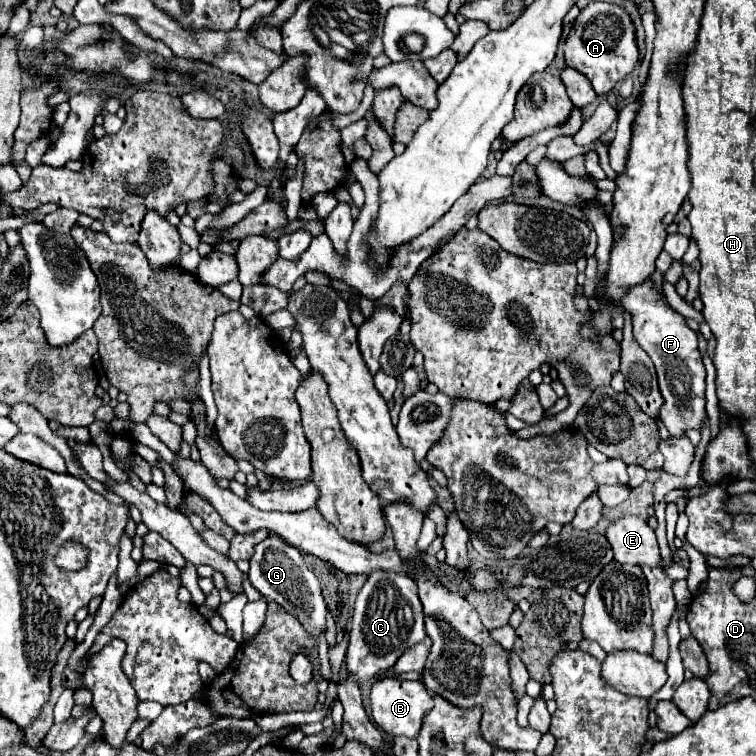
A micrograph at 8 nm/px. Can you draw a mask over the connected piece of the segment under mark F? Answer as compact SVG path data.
M650 278L638 286L630 286L630 290L620 298L620 306L632 316L634 338L656 366L660 392L664 396L664 406L660 410L664 426L668 426L670 434L684 434L688 428L700 430L706 404L706 368L698 352L696 334L686 326L684 316L670 308L666 296L654 288Z

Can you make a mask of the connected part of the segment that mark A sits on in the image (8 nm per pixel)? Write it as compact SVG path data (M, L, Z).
M590 2L580 10L564 44L566 66L584 74L598 96L606 96L622 78L638 64L638 48L634 42L634 24L630 16L614 4Z

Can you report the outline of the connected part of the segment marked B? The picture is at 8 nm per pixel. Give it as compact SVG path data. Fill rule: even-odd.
M382 678L372 684L370 692L370 708L372 708L372 718L374 722L390 736L408 736L416 738L420 728L422 728L422 718L428 710L432 710L434 700L424 690L422 682L408 682L408 680L398 680L398 678Z

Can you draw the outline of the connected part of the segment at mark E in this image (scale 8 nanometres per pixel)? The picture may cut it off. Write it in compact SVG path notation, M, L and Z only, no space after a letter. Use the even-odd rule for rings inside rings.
M622 516L606 528L606 538L620 564L662 566L654 530L640 516Z

